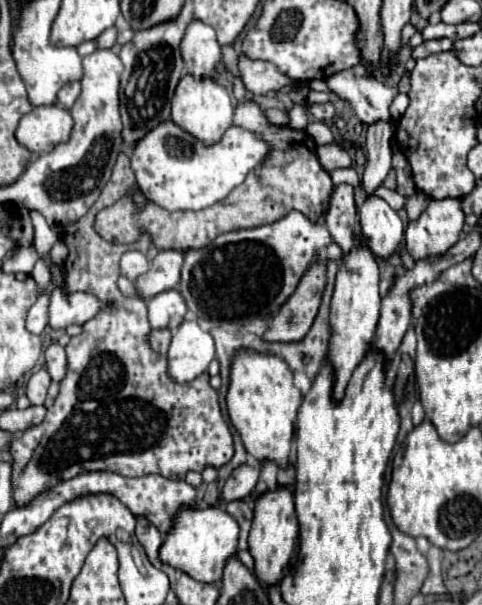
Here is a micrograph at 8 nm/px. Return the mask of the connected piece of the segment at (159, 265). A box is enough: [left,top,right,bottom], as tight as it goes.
[135,251,183,299]

